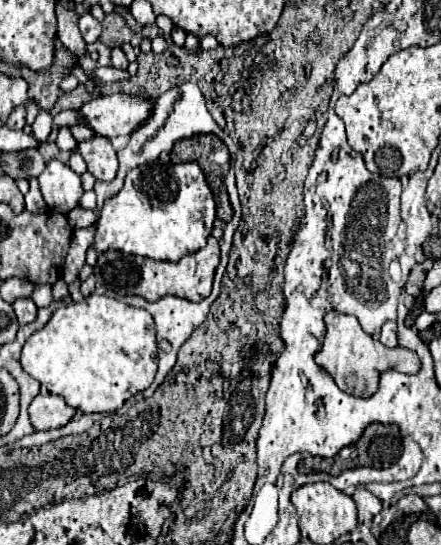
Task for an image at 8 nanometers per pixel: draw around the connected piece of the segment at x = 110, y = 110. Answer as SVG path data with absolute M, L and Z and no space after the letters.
M112 94L98 96L78 108L82 124L94 130L98 136L116 138L120 134L130 134L142 120L150 114L150 100Z

